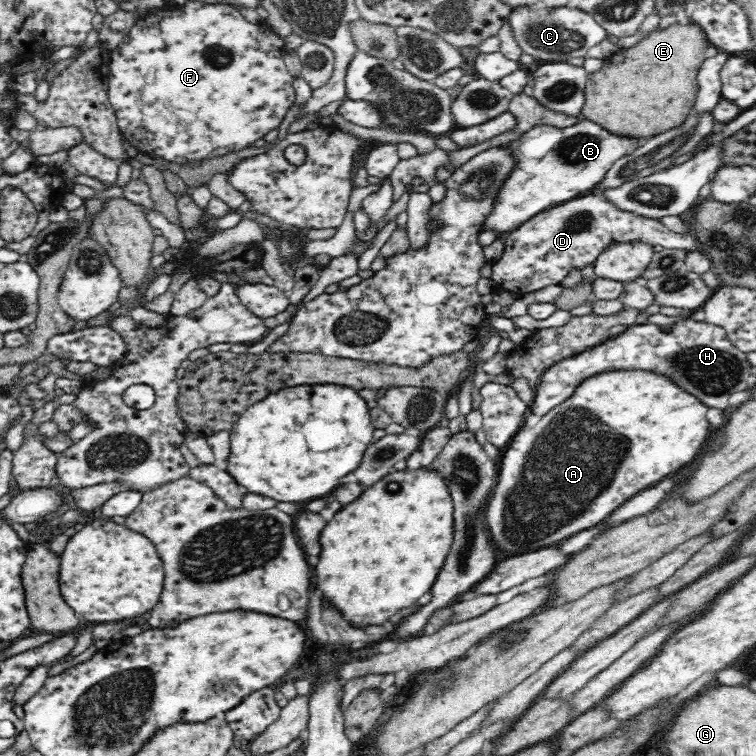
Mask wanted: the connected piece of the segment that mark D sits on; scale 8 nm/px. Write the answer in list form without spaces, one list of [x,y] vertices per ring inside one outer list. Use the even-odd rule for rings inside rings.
[[[584,194],[543,210],[507,233],[502,241],[501,258],[492,263],[490,277],[497,289],[507,290],[517,297],[552,284],[560,285],[572,268],[582,270],[584,266],[594,265],[612,242],[643,242],[653,247],[660,244],[664,249],[689,252],[700,248],[696,236],[670,231],[659,220],[620,210],[599,194]]]

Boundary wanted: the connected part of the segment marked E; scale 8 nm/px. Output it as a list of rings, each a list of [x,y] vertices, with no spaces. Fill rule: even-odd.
[[[676,22],[664,30],[656,28],[635,46],[619,49],[614,56],[603,59],[602,68],[598,72],[589,73],[581,118],[599,124],[612,134],[630,138],[648,138],[666,132],[672,126],[674,128],[680,126],[692,112],[694,98],[698,92],[696,72],[706,59],[704,52],[710,45],[706,33],[696,23],[680,25]],[[630,82],[632,84],[664,82],[664,86],[640,88],[630,92],[628,88]]]

